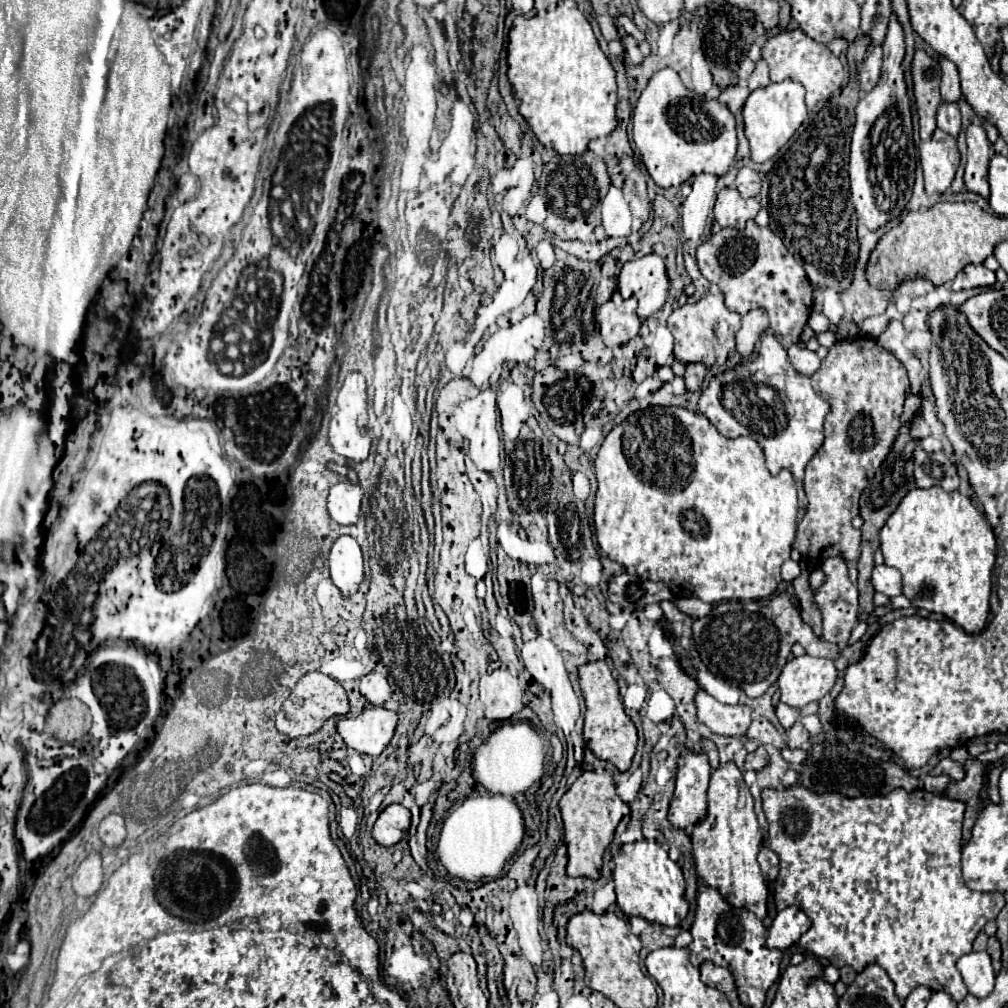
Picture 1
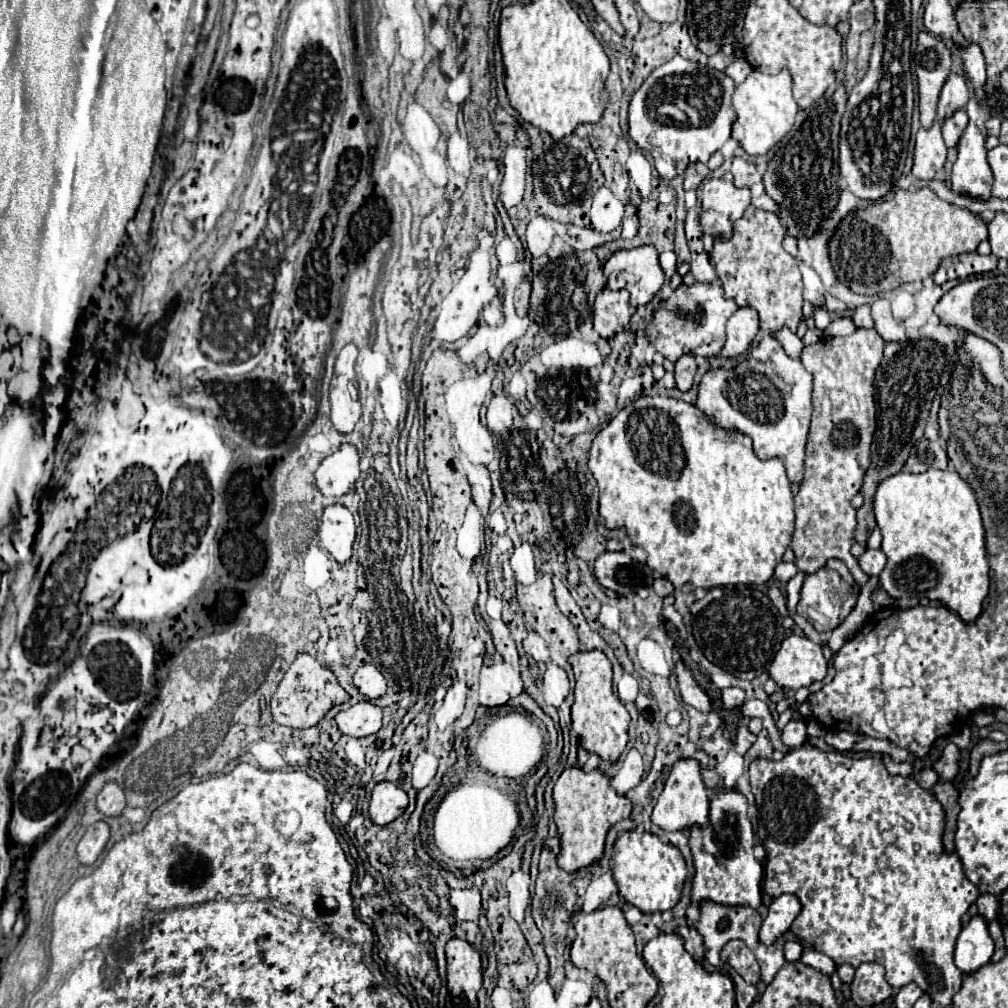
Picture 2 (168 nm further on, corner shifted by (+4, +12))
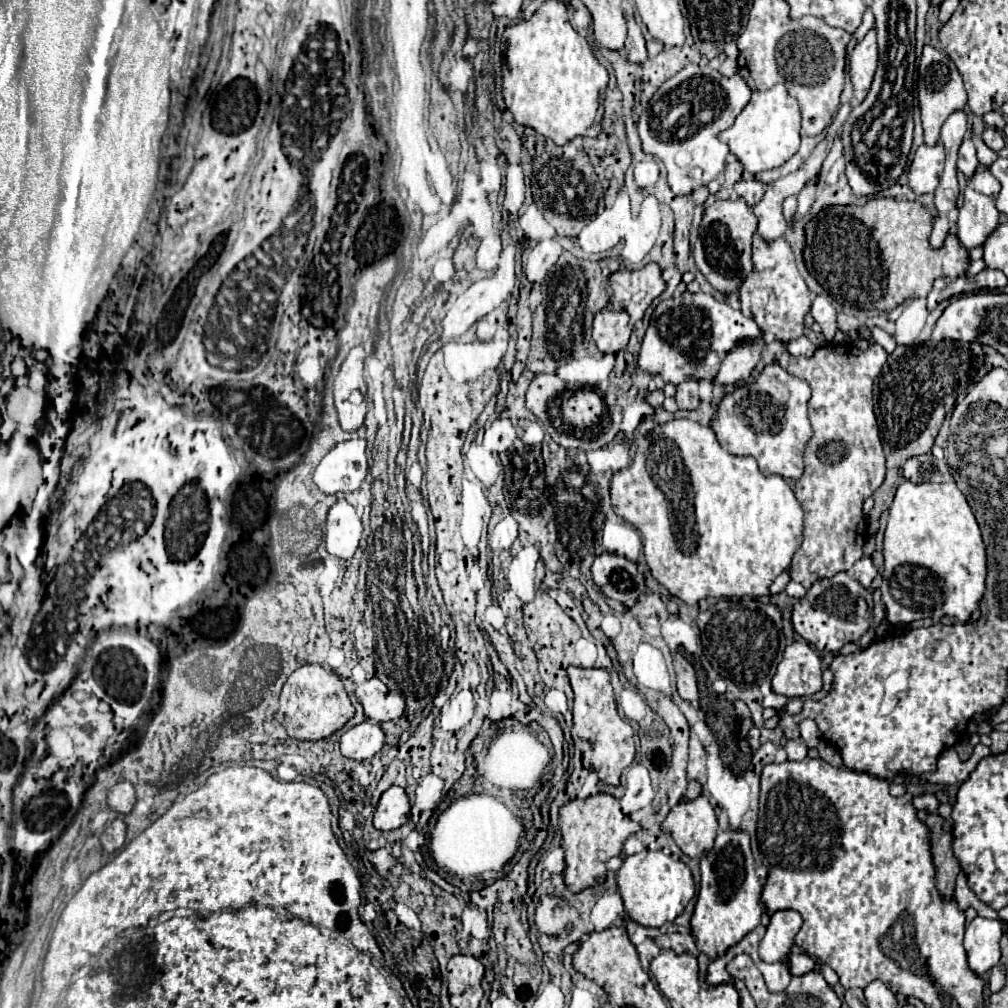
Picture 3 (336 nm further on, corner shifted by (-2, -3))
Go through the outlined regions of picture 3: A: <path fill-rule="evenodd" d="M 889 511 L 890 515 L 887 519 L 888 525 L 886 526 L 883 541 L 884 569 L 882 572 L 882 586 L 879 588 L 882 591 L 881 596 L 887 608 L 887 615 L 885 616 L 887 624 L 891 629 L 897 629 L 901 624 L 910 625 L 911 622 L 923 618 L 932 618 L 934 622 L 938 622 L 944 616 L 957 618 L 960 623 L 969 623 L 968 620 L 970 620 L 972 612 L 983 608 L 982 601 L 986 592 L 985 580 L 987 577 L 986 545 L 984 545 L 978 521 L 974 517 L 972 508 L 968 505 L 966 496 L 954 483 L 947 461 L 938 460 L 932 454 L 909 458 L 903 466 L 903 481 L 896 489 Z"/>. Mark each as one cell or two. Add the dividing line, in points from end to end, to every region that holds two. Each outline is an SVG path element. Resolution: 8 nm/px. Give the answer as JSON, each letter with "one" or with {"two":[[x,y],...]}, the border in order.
{"A":{"two":[[903,479],[911,480],[914,483],[952,480]]}}

